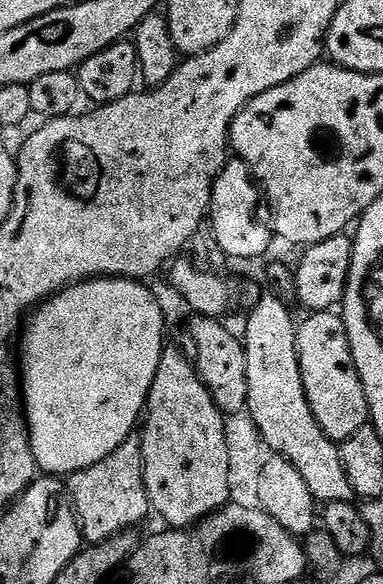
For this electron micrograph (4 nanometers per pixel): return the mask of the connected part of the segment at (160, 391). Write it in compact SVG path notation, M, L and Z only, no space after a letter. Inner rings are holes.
M166 348L159 359L159 371L155 371L149 398L145 400L143 428L139 433L149 504L152 512L158 513L166 521L166 526L174 529L190 528L210 513L221 509L230 500L229 448L225 438L225 421L226 414L221 412L213 396L197 376L196 364L190 358L189 361L185 358L183 350Z

